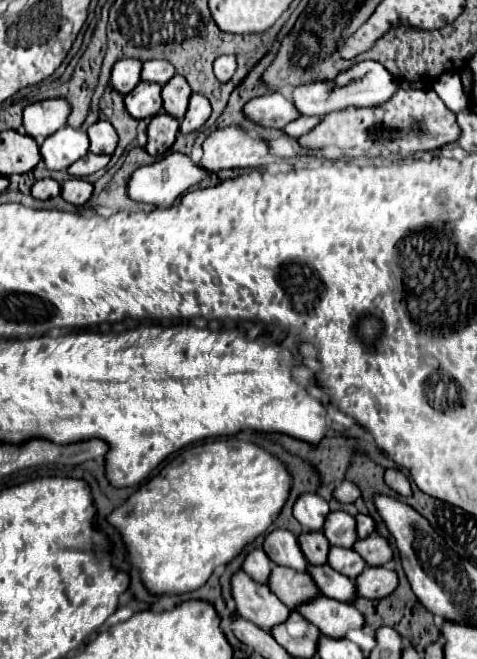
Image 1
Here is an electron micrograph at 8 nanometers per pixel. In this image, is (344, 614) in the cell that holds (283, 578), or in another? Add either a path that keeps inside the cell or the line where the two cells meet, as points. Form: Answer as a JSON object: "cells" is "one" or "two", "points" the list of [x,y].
{"cells":"two","points":[[293,610],[294,606],[300,605],[300,602],[307,602],[313,600],[313,597],[318,597],[322,594]]}

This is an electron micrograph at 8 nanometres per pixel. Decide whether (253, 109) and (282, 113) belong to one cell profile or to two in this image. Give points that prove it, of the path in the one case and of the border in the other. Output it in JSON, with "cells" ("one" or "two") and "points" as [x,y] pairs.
{"cells":"one","points":[[269,102]]}

